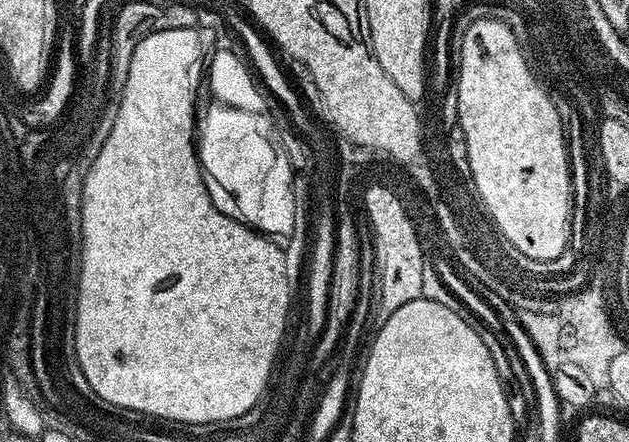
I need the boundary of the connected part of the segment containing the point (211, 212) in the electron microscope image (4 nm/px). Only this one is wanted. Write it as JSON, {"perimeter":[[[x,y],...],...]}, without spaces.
{"perimeter":[[[189,27],[173,28],[172,30],[153,30],[150,34],[144,35],[136,44],[136,48],[132,53],[132,59],[129,61],[128,79],[121,87],[119,94],[119,111],[113,120],[112,131],[109,132],[108,138],[104,142],[104,146],[100,148],[100,154],[93,160],[88,168],[83,182],[83,195],[81,196],[81,208],[79,209],[79,248],[78,273],[81,276],[81,296],[77,299],[77,314],[75,315],[75,344],[77,352],[77,360],[81,364],[81,372],[84,373],[85,379],[88,380],[89,386],[93,388],[93,392],[102,400],[109,400],[109,404],[117,404],[123,409],[133,409],[137,412],[145,412],[152,414],[158,418],[168,418],[174,422],[178,422],[180,418],[184,419],[213,419],[219,417],[228,417],[231,412],[241,412],[244,414],[248,407],[255,404],[255,399],[259,398],[259,386],[261,379],[267,376],[267,362],[269,356],[275,351],[275,342],[282,340],[288,333],[287,330],[287,313],[291,310],[291,282],[287,279],[287,258],[283,255],[283,250],[278,246],[278,241],[272,240],[270,237],[261,236],[259,231],[249,228],[247,223],[242,220],[234,220],[227,214],[222,214],[215,207],[215,202],[211,199],[211,194],[207,191],[209,187],[208,179],[203,173],[203,168],[199,164],[199,155],[197,153],[197,110],[195,114],[195,93],[199,90],[199,81],[201,83],[205,78],[205,54],[203,56],[203,38],[204,36],[198,29]]]}

